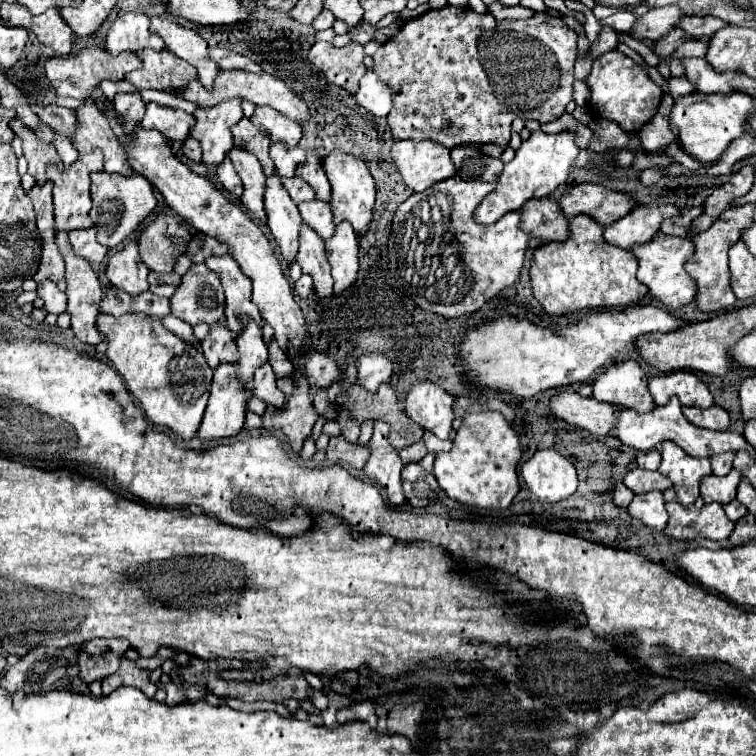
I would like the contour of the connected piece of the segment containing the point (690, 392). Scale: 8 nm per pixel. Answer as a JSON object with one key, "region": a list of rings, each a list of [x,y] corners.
{"region":[[[672,371],[662,377],[652,377],[648,387],[656,405],[666,405],[672,395],[688,407],[708,409],[714,405],[714,397],[708,387],[690,371]]]}

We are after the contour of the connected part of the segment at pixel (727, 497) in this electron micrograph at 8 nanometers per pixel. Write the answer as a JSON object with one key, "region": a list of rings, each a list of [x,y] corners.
{"region":[[[732,469],[728,475],[718,477],[718,475],[708,475],[704,477],[704,481],[700,483],[700,497],[704,499],[704,503],[730,503],[736,497],[736,487],[740,483],[742,473]]]}

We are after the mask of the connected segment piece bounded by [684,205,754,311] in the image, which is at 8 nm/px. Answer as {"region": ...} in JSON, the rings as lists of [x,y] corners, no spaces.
{"region":[[[742,205],[742,207],[732,207],[726,209],[708,231],[698,233],[692,243],[696,247],[692,259],[686,261],[684,269],[686,273],[696,281],[698,285],[698,295],[696,295],[696,305],[700,311],[718,311],[724,307],[732,307],[736,297],[730,287],[730,271],[728,271],[728,249],[740,239],[742,231],[752,225],[752,215],[754,215],[754,205]]]}

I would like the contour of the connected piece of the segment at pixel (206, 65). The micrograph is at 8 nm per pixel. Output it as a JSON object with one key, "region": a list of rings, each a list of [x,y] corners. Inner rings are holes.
{"region":[[[162,17],[150,19],[150,29],[164,39],[166,47],[176,57],[192,63],[198,69],[200,83],[206,89],[212,89],[216,73],[220,73],[220,65],[208,57],[208,45],[196,31],[186,29],[176,21]]]}

